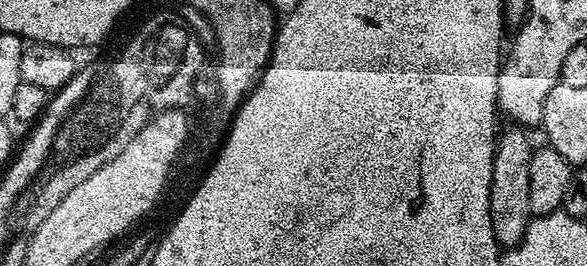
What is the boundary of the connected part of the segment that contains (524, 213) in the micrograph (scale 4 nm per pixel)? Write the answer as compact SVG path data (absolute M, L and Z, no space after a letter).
M511 126L500 133L496 141L493 178L490 179L489 216L494 237L502 249L515 248L524 238L528 223L533 219L530 205L529 162L532 160L531 144L524 129Z

